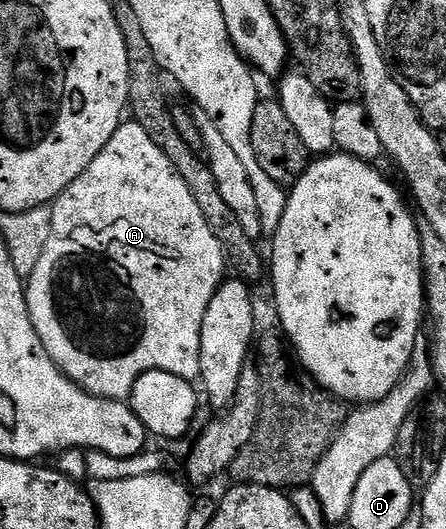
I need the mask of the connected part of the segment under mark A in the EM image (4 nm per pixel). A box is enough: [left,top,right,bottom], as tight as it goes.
[24,120,226,399]

